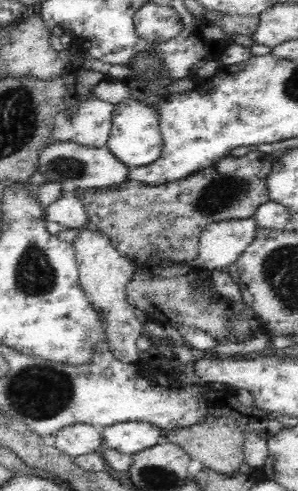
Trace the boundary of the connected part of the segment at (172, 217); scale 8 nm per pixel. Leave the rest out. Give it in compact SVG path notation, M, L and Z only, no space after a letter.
M250 151L247 155L220 159L208 169L195 171L191 176L164 182L160 185L148 185L140 181L129 180L122 185L109 188L76 188L73 194L86 208L94 231L108 237L110 243L122 257L143 265L150 259L166 259L170 262L189 262L199 252L199 236L206 225L226 219L254 217L255 211L268 201L266 176L270 172L274 157Z

